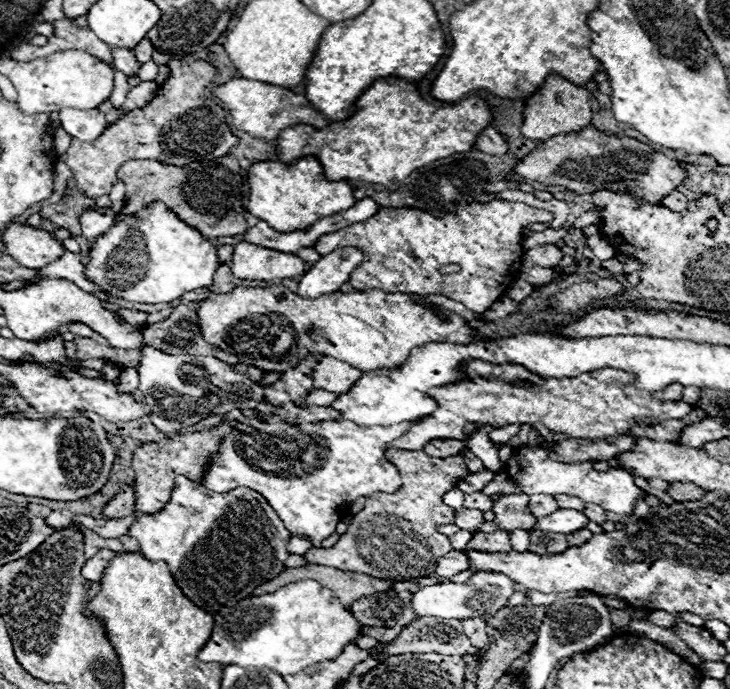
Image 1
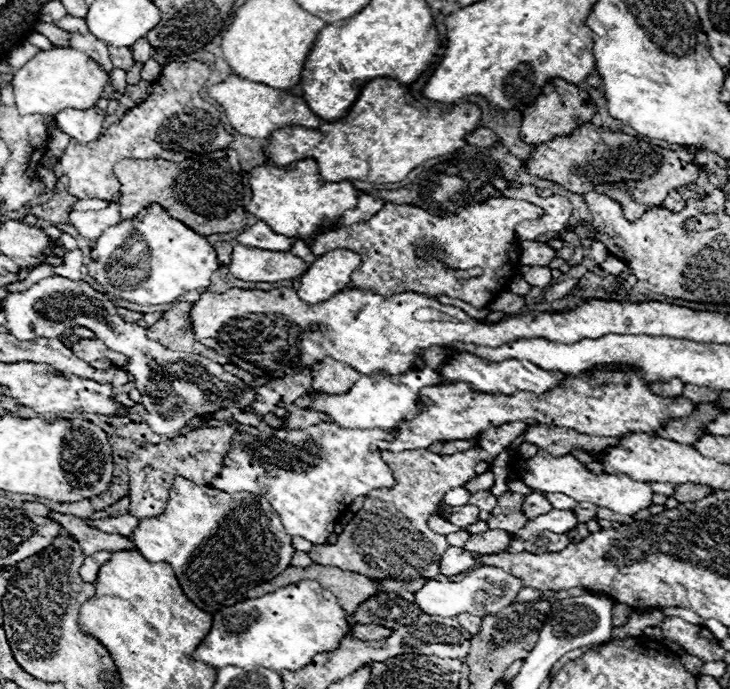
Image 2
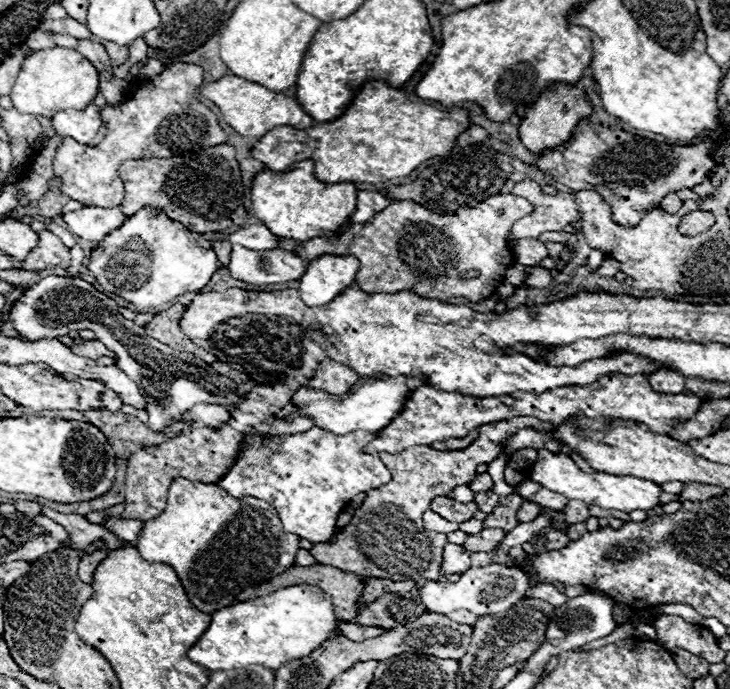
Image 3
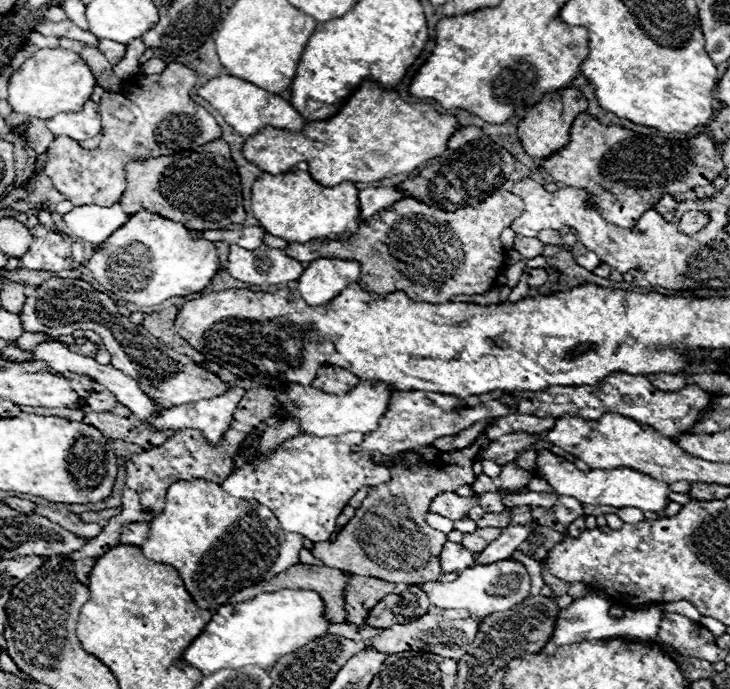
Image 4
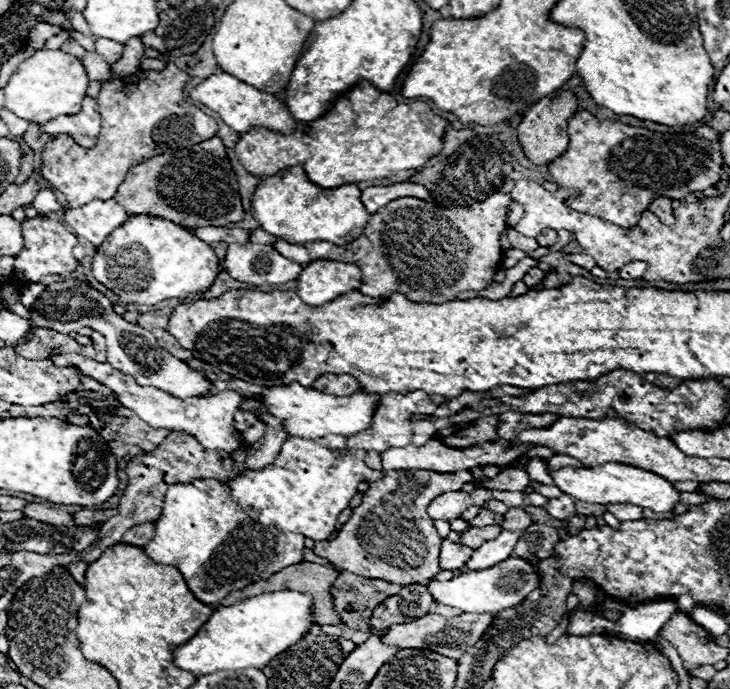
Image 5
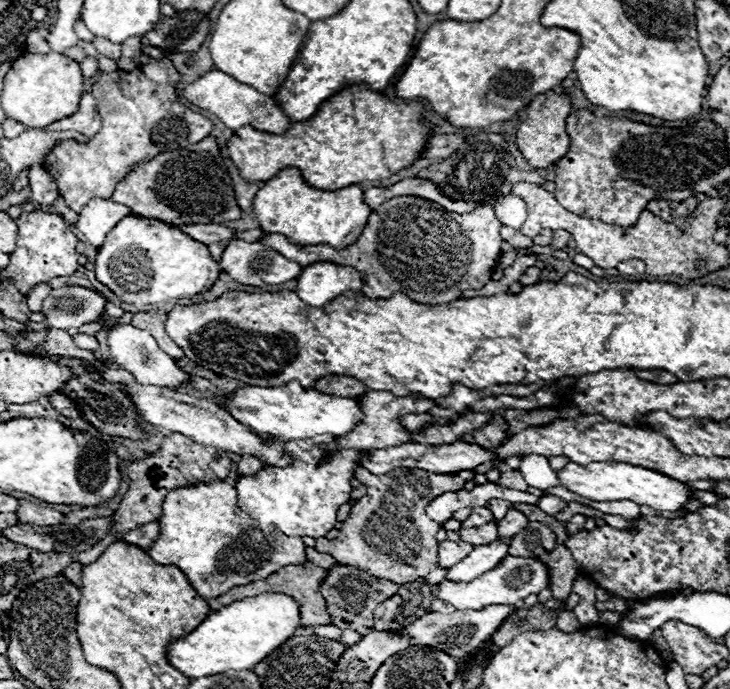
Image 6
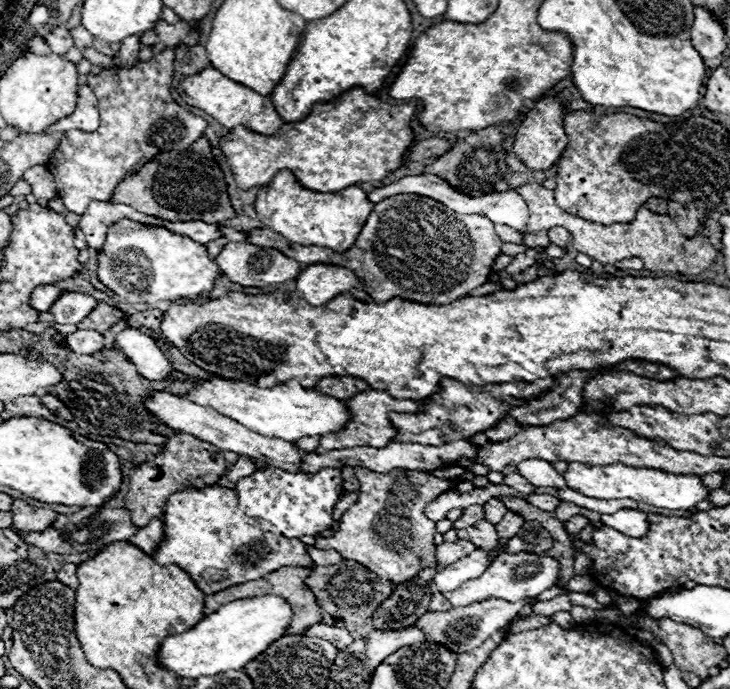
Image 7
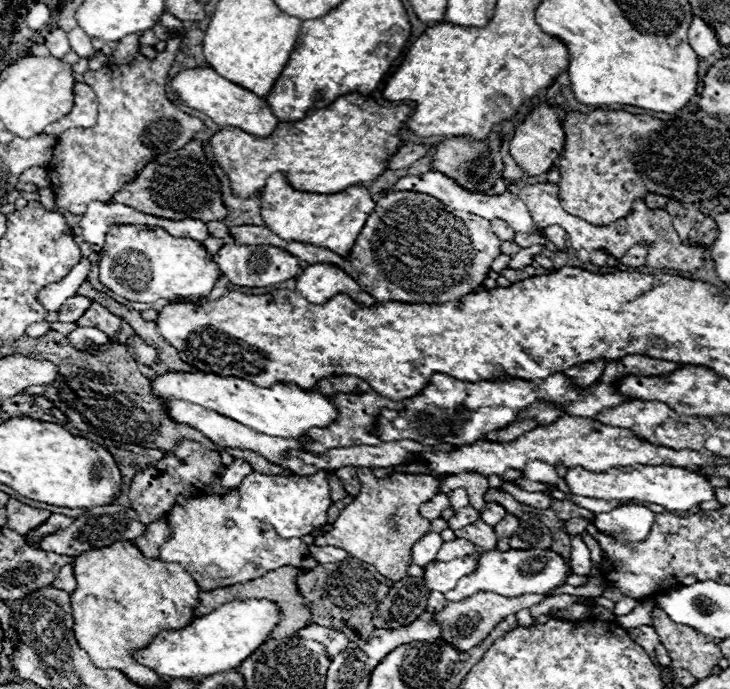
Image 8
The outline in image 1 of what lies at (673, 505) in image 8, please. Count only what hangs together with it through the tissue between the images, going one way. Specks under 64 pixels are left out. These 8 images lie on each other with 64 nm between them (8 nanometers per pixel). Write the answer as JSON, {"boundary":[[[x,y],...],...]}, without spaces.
{"boundary":[[[522,446],[518,450],[514,450],[512,458],[506,464],[506,474],[522,486],[522,492],[532,496],[532,494],[568,494],[568,496],[576,496],[584,502],[592,502],[602,506],[604,510],[616,512],[616,514],[632,514],[634,506],[638,500],[644,500],[648,494],[634,484],[634,478],[624,472],[624,470],[616,470],[612,468],[612,472],[596,472],[592,468],[590,462],[578,462],[578,464],[564,464],[564,462],[556,462],[550,460],[546,456],[544,448],[528,448]]]}

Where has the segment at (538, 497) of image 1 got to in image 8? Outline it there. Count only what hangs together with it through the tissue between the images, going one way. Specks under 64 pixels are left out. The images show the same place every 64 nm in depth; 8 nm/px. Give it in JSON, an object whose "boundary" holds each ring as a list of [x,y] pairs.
{"boundary":[[[508,514],[508,518],[504,518],[504,522],[498,522],[496,526],[494,526],[494,534],[496,534],[496,538],[512,538],[512,534],[516,532],[516,528],[518,528],[518,518],[516,516],[512,516],[512,514]]]}

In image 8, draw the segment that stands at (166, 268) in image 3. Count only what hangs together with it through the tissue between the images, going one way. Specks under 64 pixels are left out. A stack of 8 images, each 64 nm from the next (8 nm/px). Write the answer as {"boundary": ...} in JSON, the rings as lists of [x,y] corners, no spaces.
{"boundary":[[[112,226],[106,234],[104,250],[100,252],[100,282],[130,302],[156,302],[160,298],[198,300],[206,298],[222,276],[206,248],[192,238],[178,238],[164,228],[144,226]]]}

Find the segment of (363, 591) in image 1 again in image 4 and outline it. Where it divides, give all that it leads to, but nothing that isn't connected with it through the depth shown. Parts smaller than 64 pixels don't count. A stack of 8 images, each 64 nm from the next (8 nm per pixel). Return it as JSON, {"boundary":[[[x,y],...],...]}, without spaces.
{"boundary":[[[296,564],[280,574],[276,574],[276,578],[270,578],[268,582],[258,582],[256,586],[250,586],[248,590],[240,590],[236,592],[228,604],[238,604],[238,602],[244,602],[244,600],[250,600],[250,598],[256,598],[258,594],[262,592],[276,592],[280,588],[300,588],[300,590],[314,590],[316,594],[320,594],[322,602],[324,602],[324,618],[330,622],[330,624],[342,624],[346,622],[346,614],[344,614],[344,586],[346,586],[346,580],[348,580],[348,574],[336,570],[336,568],[330,568],[330,566],[312,566],[312,564]]]}

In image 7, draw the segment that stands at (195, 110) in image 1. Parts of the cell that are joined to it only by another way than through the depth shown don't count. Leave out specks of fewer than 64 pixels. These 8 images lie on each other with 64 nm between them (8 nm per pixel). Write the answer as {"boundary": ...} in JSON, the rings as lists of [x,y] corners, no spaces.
{"boundary":[[[167,47],[164,52],[156,54],[148,62],[138,62],[132,68],[102,68],[100,74],[88,74],[88,86],[92,92],[98,96],[98,108],[100,108],[100,126],[94,132],[82,132],[82,130],[68,130],[48,160],[48,172],[54,176],[56,184],[56,194],[62,198],[62,204],[66,206],[68,212],[74,214],[84,214],[88,204],[92,200],[104,200],[108,202],[110,196],[114,194],[116,186],[130,174],[138,172],[146,162],[156,158],[162,152],[170,150],[184,150],[192,142],[196,142],[208,122],[200,116],[194,116],[192,112],[180,108],[172,96],[170,96],[170,82],[172,82],[172,72],[174,72],[174,48]]]}

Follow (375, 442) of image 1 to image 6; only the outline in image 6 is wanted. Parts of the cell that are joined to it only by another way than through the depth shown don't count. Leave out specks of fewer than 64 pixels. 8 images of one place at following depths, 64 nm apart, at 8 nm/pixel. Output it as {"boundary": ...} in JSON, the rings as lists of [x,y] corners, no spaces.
{"boundary":[[[310,438],[300,442],[286,442],[286,452],[294,456],[294,462],[290,466],[264,466],[254,476],[240,478],[236,482],[234,488],[238,490],[238,506],[252,518],[270,520],[286,536],[320,538],[334,528],[338,508],[350,498],[350,476],[358,466],[352,456],[356,450],[336,452],[330,462],[320,464],[328,452],[320,450],[318,438]]]}

